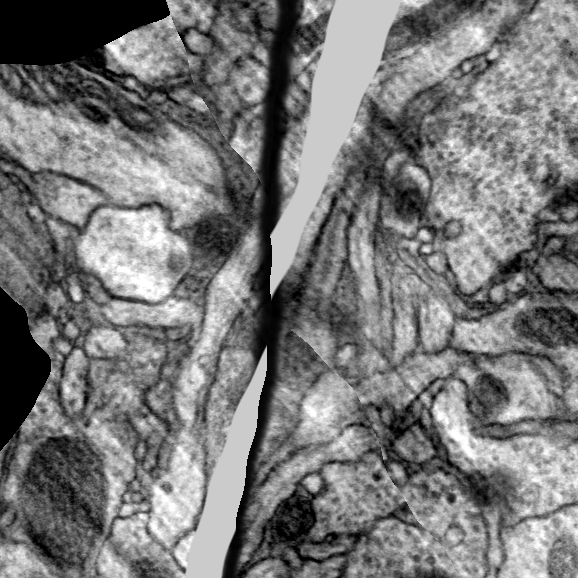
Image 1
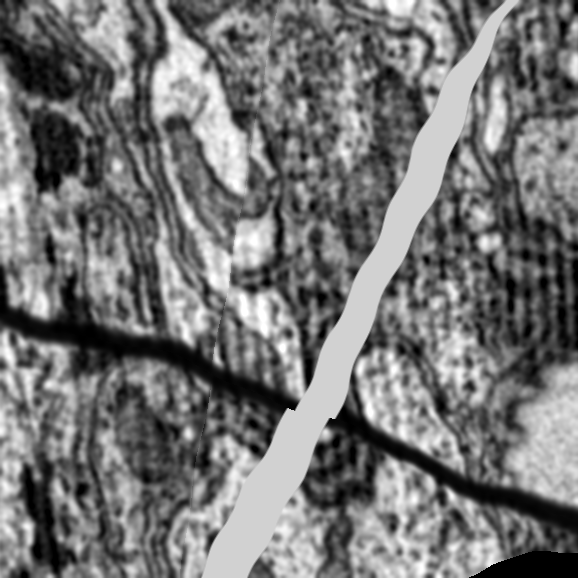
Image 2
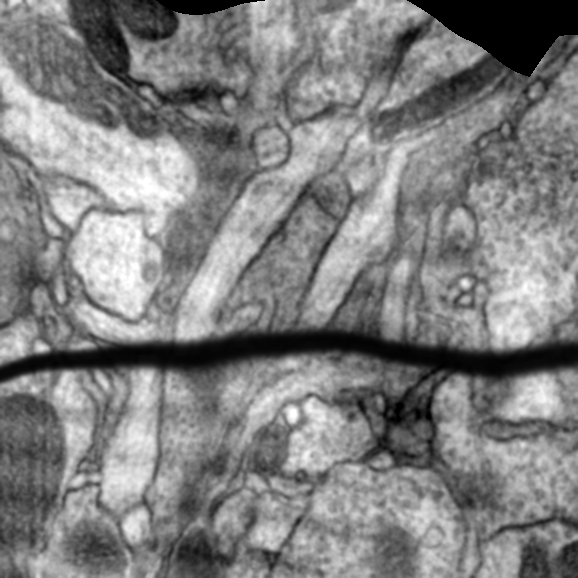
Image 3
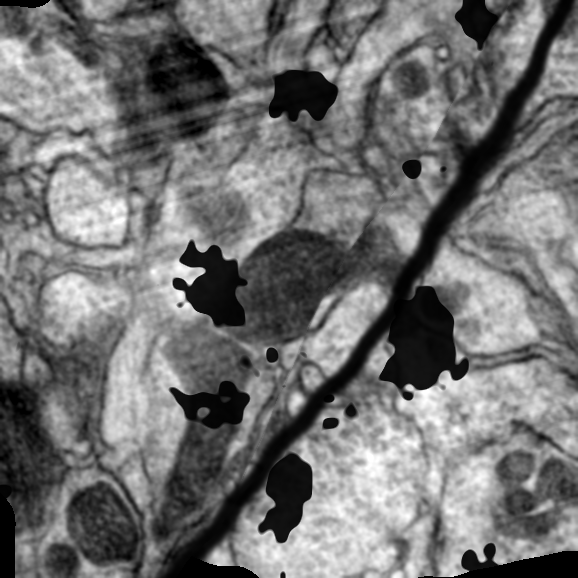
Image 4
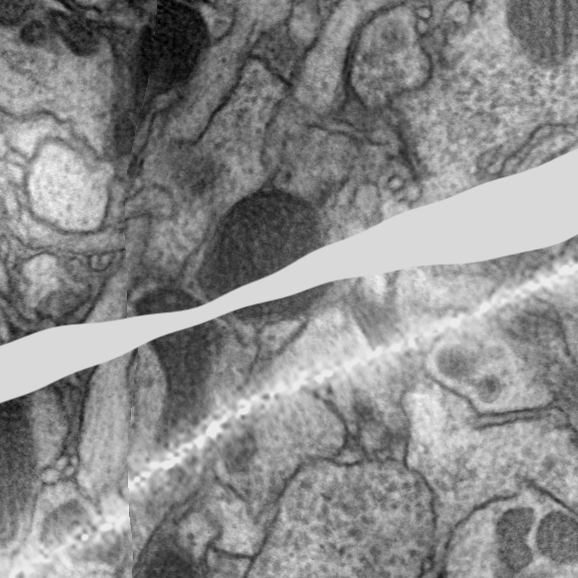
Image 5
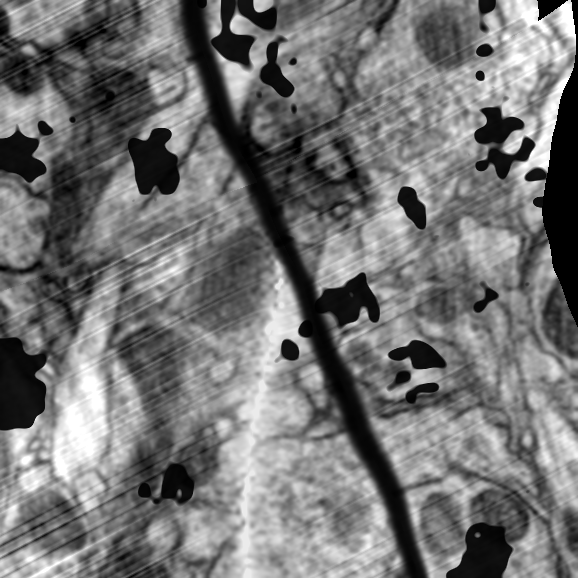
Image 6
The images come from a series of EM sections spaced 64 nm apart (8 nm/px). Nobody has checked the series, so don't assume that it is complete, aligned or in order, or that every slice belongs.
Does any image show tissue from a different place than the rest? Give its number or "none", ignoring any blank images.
2

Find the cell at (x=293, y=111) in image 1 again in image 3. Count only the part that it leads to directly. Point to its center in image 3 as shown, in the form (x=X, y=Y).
(x=363, y=177)

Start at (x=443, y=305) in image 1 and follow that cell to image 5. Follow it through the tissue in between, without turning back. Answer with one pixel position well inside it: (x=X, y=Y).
(x=422, y=284)

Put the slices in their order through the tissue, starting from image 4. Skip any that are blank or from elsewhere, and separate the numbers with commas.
4, 5, 6, 3, 1

